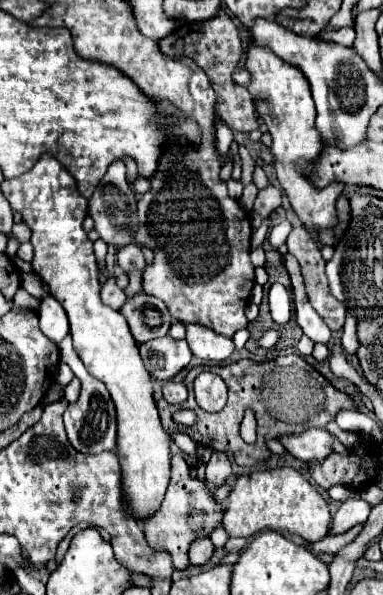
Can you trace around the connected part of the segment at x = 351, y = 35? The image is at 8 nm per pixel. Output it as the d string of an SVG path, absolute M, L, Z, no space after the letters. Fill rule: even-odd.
M351 26L347 28L337 28L337 30L331 30L331 28L323 28L321 30L321 36L325 40L333 40L341 46L353 46L353 40L355 40L355 30Z

